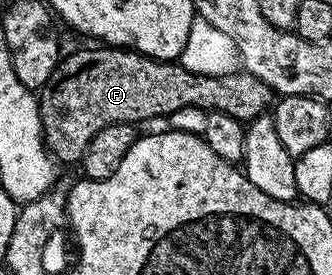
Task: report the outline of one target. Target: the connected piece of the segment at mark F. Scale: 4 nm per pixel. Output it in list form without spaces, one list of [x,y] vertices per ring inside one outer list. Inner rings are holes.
[[[90,45],[63,58],[50,75],[50,82],[41,88],[38,108],[42,118],[42,132],[46,147],[59,164],[77,164],[88,149],[92,137],[113,123],[142,125],[145,119],[158,119],[161,115],[174,115],[185,107],[203,107],[203,112],[219,111],[236,122],[249,125],[254,119],[267,114],[276,102],[276,93],[260,77],[244,69],[223,75],[192,73],[178,61],[153,59],[133,49],[109,45]]]

